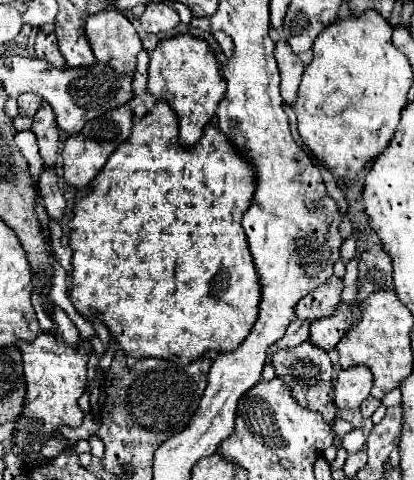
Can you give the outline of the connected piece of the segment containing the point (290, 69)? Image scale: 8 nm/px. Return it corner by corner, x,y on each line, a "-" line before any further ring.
286,41
276,43
274,57
278,61
278,69
280,69
280,77
282,77
280,93
282,93
286,103
292,103
292,97
296,97
298,85
302,81
304,63
300,61
300,57
296,53
292,53
292,49
288,49

